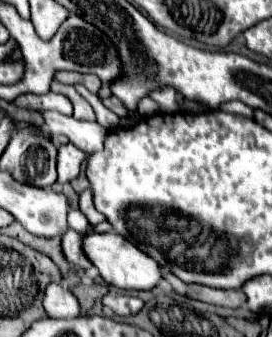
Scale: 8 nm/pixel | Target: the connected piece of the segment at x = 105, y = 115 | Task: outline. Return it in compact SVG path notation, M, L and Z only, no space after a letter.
M75 85L75 89L93 107L96 115L96 121L101 126L107 130L111 130L119 126L120 118L103 105L99 96L89 92L83 85Z

